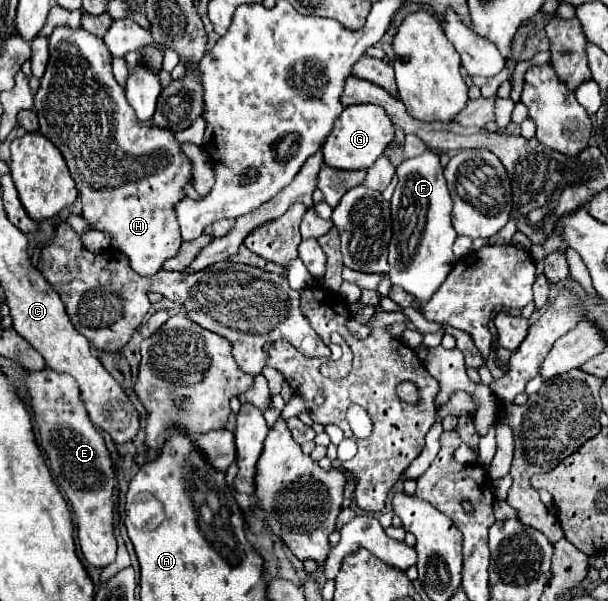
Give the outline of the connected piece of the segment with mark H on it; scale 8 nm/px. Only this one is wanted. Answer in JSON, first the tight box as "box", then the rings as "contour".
{"box":[35,27,193,277],"contour":[[[57,27],[53,31],[53,35],[49,37],[49,53],[51,53],[51,59],[49,59],[49,65],[47,65],[47,71],[45,75],[41,77],[41,85],[39,85],[39,91],[35,93],[35,109],[37,109],[37,117],[39,117],[39,133],[45,135],[59,151],[61,155],[65,157],[67,161],[67,167],[71,171],[71,177],[73,181],[77,183],[77,189],[81,193],[81,201],[83,201],[83,217],[85,221],[91,225],[91,229],[97,229],[105,235],[109,235],[111,239],[111,245],[121,251],[123,255],[129,257],[129,263],[133,267],[133,271],[137,271],[139,275],[143,277],[149,277],[149,275],[155,275],[163,261],[165,259],[171,259],[175,257],[175,253],[179,251],[181,247],[181,233],[179,233],[179,223],[177,223],[177,215],[175,215],[175,205],[185,199],[185,185],[193,183],[193,167],[191,167],[191,161],[183,155],[181,151],[181,145],[177,143],[175,135],[169,131],[169,129],[161,129],[157,127],[153,121],[139,121],[133,107],[127,103],[125,99],[125,91],[123,87],[115,81],[113,77],[113,71],[111,71],[111,53],[107,49],[107,45],[103,43],[103,39],[87,33],[85,29],[69,29],[69,27]]]}

